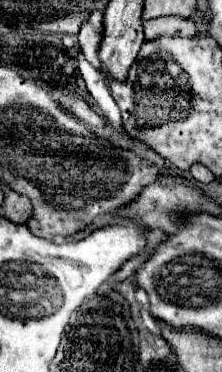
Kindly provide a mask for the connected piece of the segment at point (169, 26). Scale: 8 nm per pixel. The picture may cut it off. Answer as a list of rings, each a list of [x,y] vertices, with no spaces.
[[[175,16],[153,18],[143,26],[145,26],[145,40],[155,40],[157,36],[195,36],[197,32],[191,20],[183,20]]]

